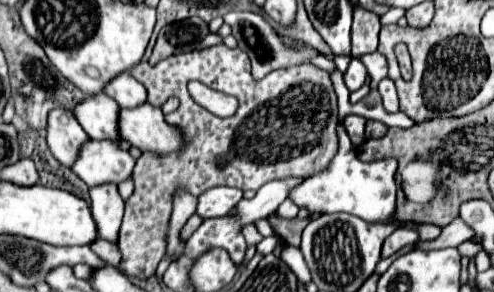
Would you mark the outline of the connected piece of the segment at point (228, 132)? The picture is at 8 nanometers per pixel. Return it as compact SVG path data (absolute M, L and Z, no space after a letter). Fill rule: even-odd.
M216 44L204 50L170 56L156 66L140 62L130 74L146 86L152 106L162 106L172 96L180 100L180 106L170 112L166 120L184 126L186 134L190 134L190 146L186 146L178 158L174 158L174 154L170 154L170 158L142 154L134 166L134 192L126 200L124 224L118 238L118 248L122 252L120 270L128 276L154 276L164 258L166 228L176 190L188 190L194 196L214 186L258 190L272 180L320 174L338 152L338 136L330 134L336 132L338 126L336 92L330 74L314 64L280 68L266 74L262 80L254 80L246 52ZM190 80L200 80L214 90L236 96L240 102L236 114L218 118L198 106L186 88ZM220 160L224 160L224 164L220 164Z

